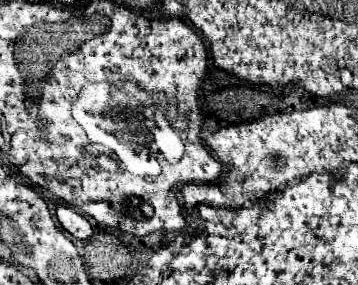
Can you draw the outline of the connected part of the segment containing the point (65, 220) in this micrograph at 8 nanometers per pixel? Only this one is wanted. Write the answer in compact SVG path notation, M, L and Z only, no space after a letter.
M60 204L58 206L58 220L60 220L60 224L74 236L74 238L80 238L80 240L88 240L92 234L94 234L94 230L92 230L92 226L90 226L90 222L80 214L80 212L76 212L74 208L70 208L70 206L64 206L64 204Z

